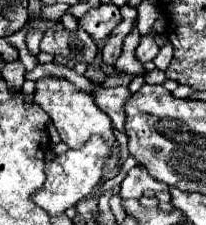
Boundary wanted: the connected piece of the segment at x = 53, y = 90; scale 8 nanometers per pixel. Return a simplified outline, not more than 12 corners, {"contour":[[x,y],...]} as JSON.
{"contour":[[39,78],[35,100],[61,140],[93,134],[119,152],[111,120],[65,78]]}

